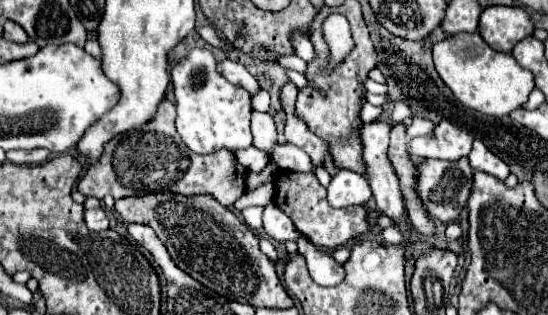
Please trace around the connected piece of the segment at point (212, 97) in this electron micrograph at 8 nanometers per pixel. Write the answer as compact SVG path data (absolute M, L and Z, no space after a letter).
M192 49L186 59L176 63L172 67L172 83L178 105L176 129L194 153L208 155L218 149L238 151L252 145L250 93L216 73L214 55L208 49Z

